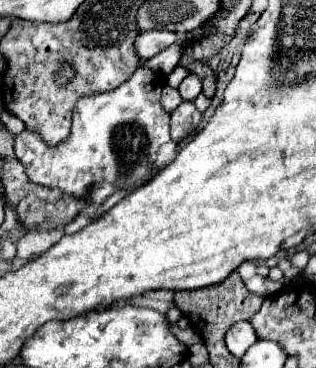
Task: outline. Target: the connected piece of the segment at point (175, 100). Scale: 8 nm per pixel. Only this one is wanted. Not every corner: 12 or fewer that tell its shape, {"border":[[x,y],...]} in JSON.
{"border":[[164,86],[162,108],[174,112],[182,104],[176,88]]}

